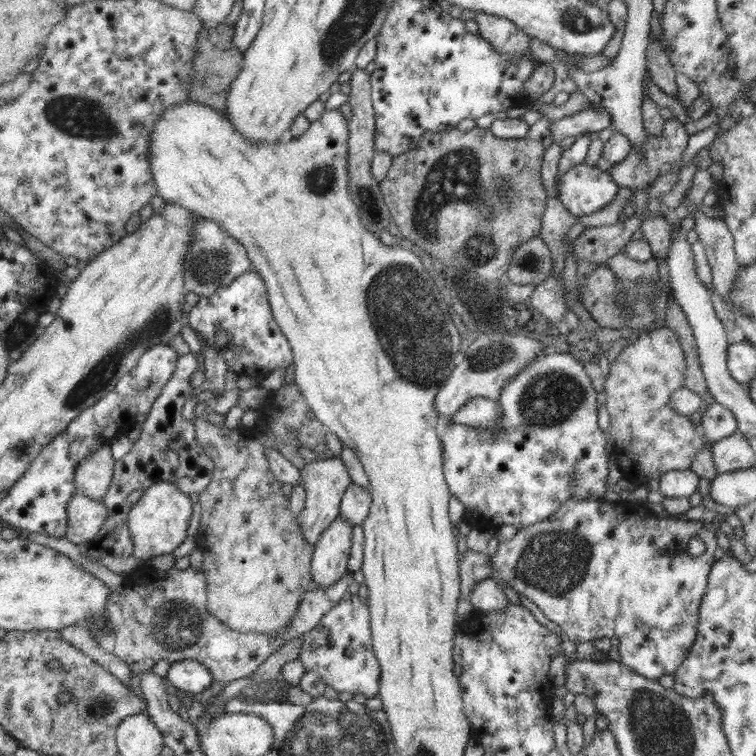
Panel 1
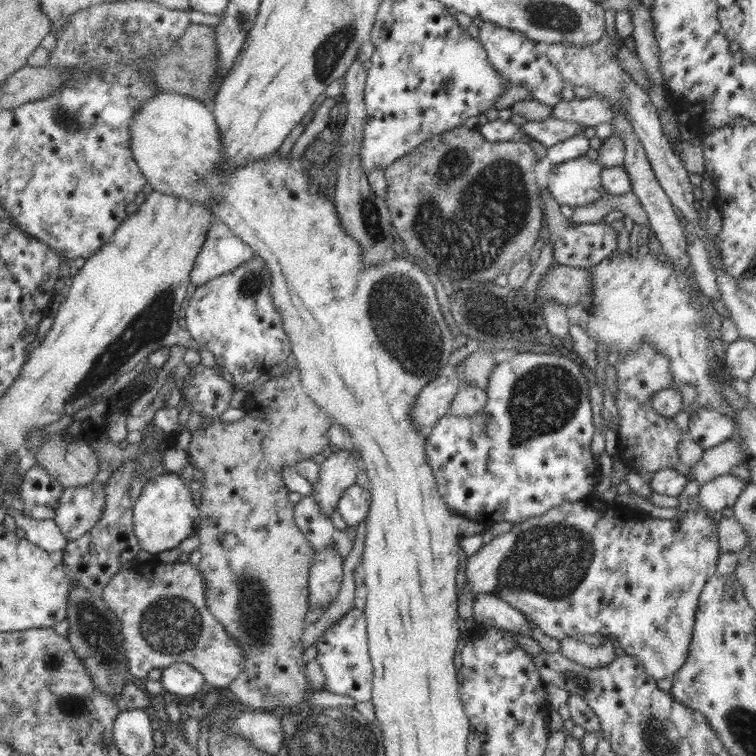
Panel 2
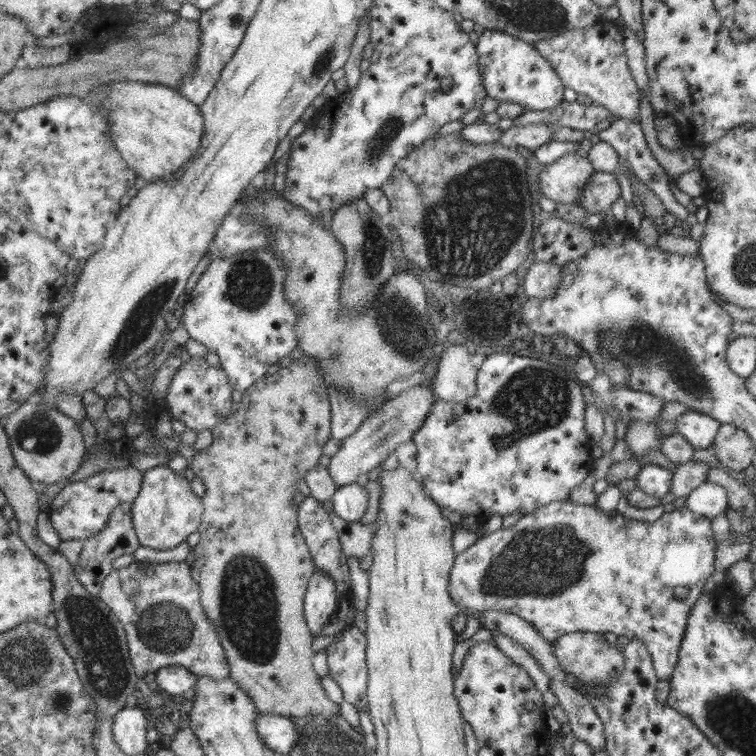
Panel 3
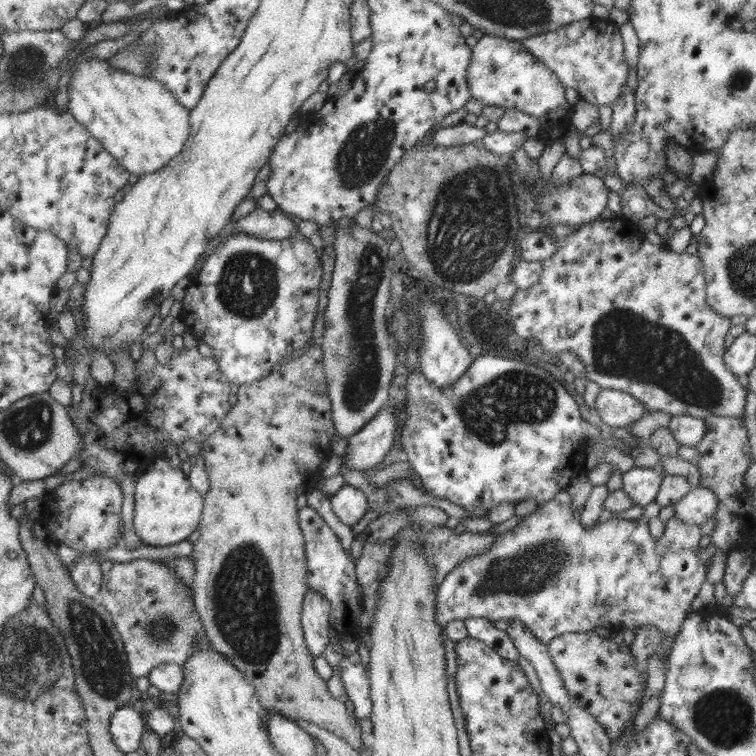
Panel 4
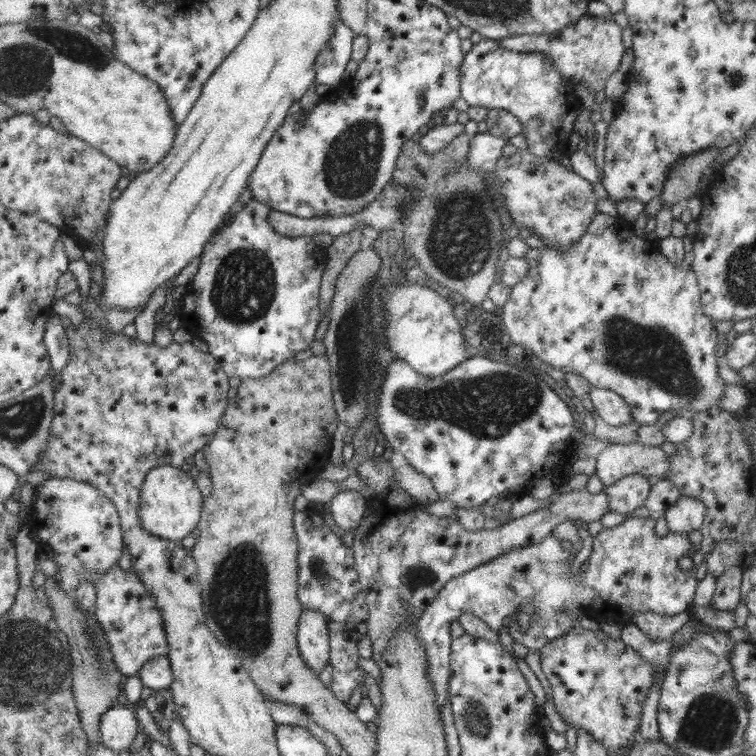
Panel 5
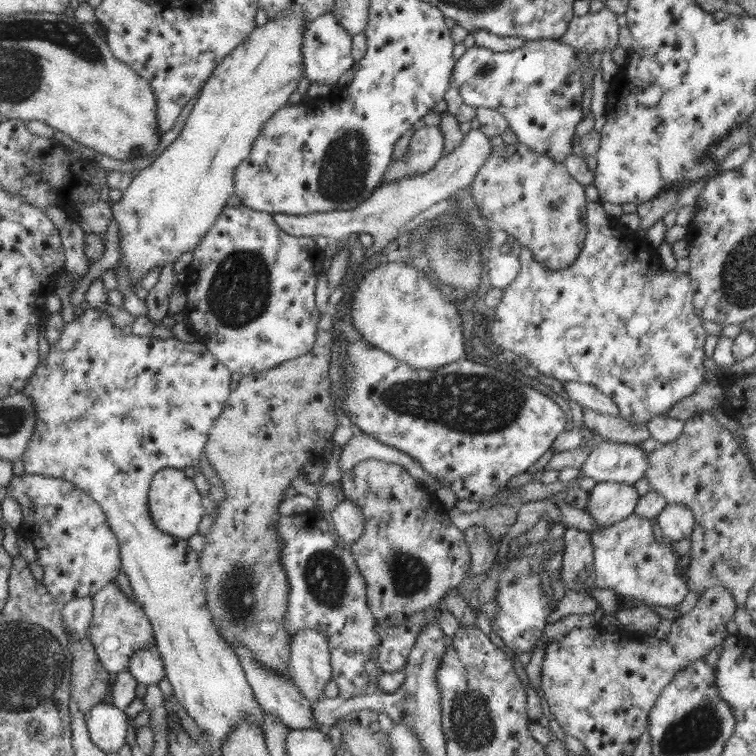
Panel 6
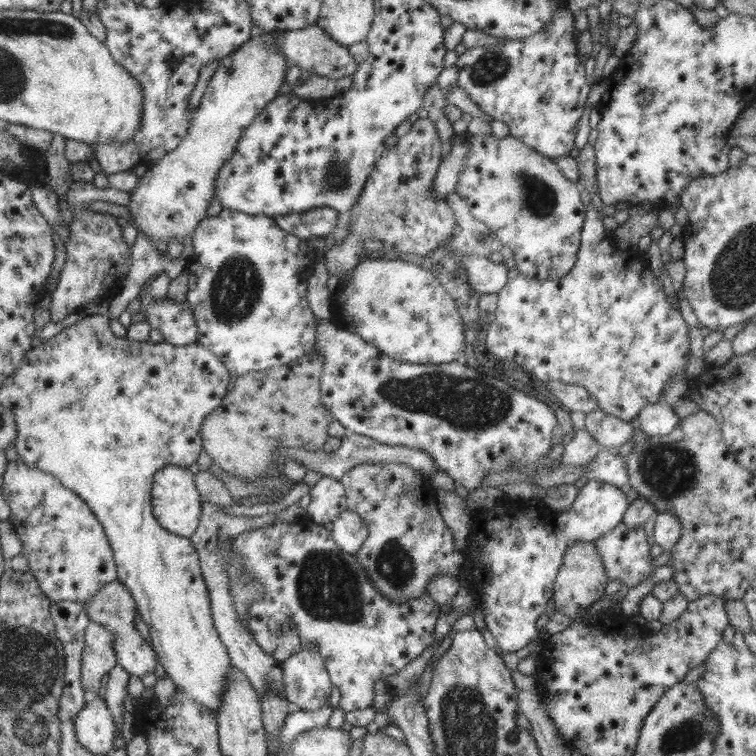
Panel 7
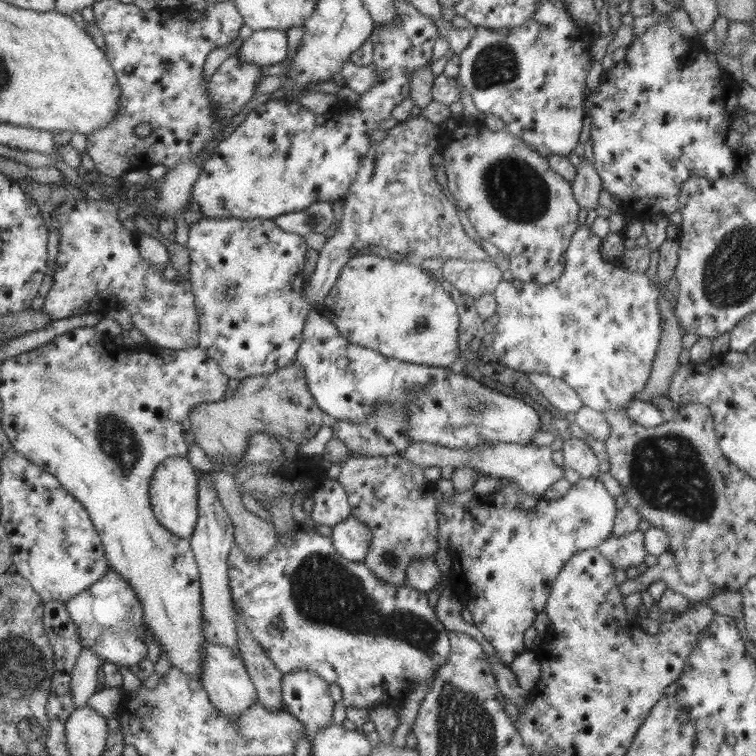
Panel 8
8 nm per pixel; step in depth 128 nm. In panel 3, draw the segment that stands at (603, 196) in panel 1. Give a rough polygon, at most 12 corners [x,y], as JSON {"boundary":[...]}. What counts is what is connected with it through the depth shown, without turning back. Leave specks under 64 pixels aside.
{"boundary":[[566,154],[540,172],[552,202],[580,200],[594,175],[584,156]]}

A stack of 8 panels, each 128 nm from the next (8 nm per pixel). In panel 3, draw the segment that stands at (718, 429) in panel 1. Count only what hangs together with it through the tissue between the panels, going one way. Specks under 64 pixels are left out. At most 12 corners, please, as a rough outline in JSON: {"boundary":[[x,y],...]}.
{"boundary":[[689,411],[676,432],[695,450],[714,443],[721,423]]}

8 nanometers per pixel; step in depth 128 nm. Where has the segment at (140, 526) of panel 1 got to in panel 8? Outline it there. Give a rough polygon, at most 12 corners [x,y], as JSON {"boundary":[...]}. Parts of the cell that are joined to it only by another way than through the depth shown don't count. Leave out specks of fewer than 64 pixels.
{"boundary":[[186,457],[160,463],[150,481],[159,524],[189,538],[198,477]]}

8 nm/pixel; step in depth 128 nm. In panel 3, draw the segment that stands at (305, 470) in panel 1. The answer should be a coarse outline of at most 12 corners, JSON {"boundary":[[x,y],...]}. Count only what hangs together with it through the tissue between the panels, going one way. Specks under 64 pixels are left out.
{"boundary":[[433,384],[412,386],[340,442],[336,488],[390,461],[424,427]]}

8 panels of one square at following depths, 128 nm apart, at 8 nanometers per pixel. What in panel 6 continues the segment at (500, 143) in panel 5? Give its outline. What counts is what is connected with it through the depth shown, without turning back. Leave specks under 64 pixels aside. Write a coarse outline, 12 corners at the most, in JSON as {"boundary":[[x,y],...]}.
{"boundary":[[481,129],[354,210],[272,214],[290,236],[371,234],[366,257],[451,212],[495,147]]}

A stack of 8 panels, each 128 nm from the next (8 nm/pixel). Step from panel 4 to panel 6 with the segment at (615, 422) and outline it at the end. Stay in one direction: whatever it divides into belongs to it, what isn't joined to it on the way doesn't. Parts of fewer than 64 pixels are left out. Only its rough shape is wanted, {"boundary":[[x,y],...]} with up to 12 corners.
{"boundary":[[560,384],[562,399],[583,408],[620,417],[613,398],[590,384]]}

